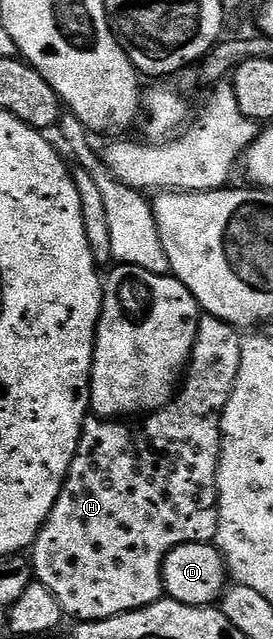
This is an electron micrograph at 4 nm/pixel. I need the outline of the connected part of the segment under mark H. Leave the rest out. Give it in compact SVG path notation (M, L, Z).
M203 315L198 321L194 352L190 356L190 363L184 372L184 383L169 404L159 408L156 412L149 413L137 422L123 422L118 418L88 418L83 422L80 442L76 454L72 458L70 473L66 476L64 486L32 545L34 579L37 583L48 586L48 590L52 590L52 594L56 594L56 602L60 602L63 613L67 617L75 616L73 619L78 622L103 620L104 618L112 618L116 614L140 610L152 602L163 599L162 567L168 554L172 550L176 550L176 546L208 544L217 537L218 463L222 453L222 415L228 406L232 386L236 386L236 374L240 374L241 349L242 336L239 329L215 316Z

